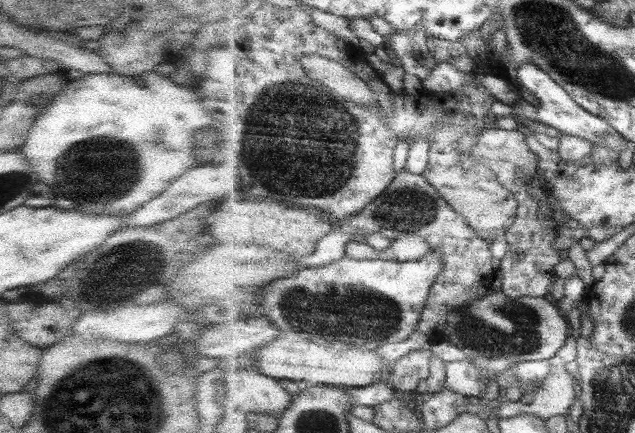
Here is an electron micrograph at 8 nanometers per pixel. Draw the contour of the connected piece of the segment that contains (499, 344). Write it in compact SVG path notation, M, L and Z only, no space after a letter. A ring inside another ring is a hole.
M492 290L483 298L462 306L453 314L450 313L448 326L447 340L454 342L455 346L465 351L466 358L468 356L469 360L485 366L487 366L487 358L495 358L495 356L507 356L509 362L513 360L513 356L516 356L518 363L526 360L550 360L564 348L570 335L575 334L557 303L551 304L543 297L523 296L511 299L503 291L494 292Z

